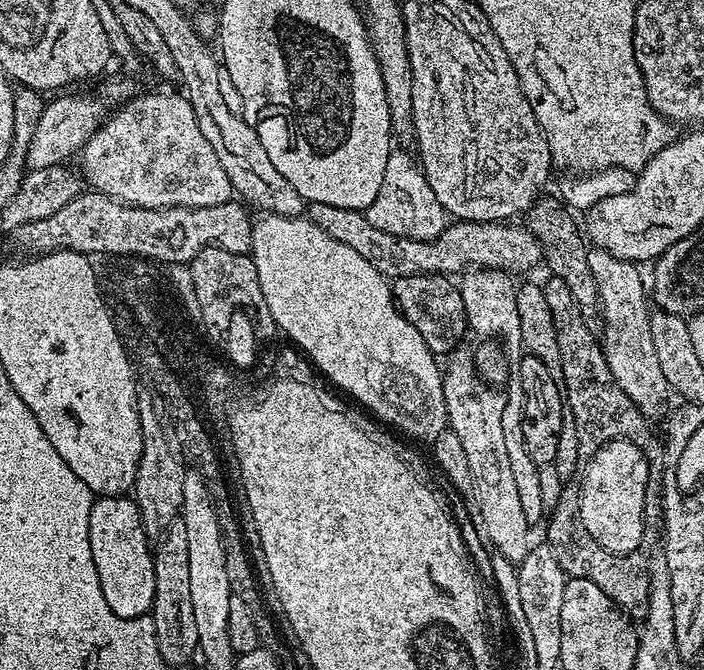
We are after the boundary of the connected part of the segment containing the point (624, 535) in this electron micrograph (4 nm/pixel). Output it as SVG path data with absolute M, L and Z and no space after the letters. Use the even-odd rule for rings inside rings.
M615 439L607 441L597 454L589 457L587 464L580 500L578 499L580 521L585 526L587 534L605 550L614 554L625 556L637 551L643 545L644 538L645 488L652 475L649 457L631 442Z

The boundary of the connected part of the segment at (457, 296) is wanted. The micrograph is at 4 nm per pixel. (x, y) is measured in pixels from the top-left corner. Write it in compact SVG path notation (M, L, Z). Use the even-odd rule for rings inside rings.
M416 272L413 276L398 276L391 281L392 297L406 322L422 334L422 342L437 358L447 357L456 351L466 336L468 319L462 306L462 294L449 277L435 272ZM460 340L460 341L459 341Z

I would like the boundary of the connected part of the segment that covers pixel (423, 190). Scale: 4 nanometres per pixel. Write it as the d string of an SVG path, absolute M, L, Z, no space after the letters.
M393 150L386 158L386 174L382 174L382 187L374 197L374 202L363 211L364 217L378 230L394 234L398 238L411 240L433 240L442 234L446 226L446 213L442 202L434 198L430 182L426 182L424 169L417 166L417 159L411 151Z

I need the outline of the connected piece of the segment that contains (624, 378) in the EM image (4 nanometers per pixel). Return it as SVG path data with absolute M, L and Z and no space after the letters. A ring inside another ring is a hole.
M592 248L588 261L590 274L594 274L594 282L598 282L602 347L606 362L610 366L610 374L614 374L618 386L626 392L627 398L636 403L642 415L647 418L660 415L663 417L670 389L666 374L662 374L662 362L658 362L658 354L654 351L650 300L646 295L645 277L644 280L640 277L640 272L636 269L639 267L633 261L614 258L614 254L601 248Z

